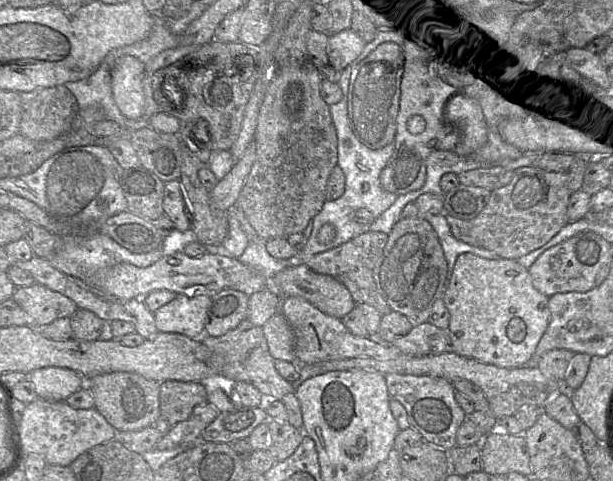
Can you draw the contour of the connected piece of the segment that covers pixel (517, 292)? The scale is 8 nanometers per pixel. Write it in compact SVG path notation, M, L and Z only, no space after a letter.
M466 252L455 261L450 283L443 296L450 313L448 332L453 352L502 368L519 368L532 358L551 319L548 298L532 284L528 269L515 259L486 259Z

